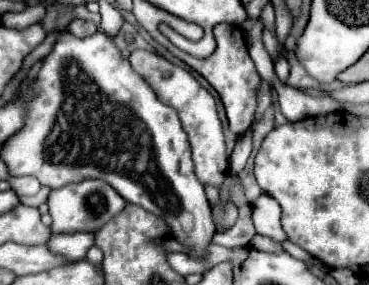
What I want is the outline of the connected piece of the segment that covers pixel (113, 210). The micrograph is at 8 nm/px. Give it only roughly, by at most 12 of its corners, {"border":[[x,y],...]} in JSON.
{"border":[[107,183],[51,191],[51,235],[99,231],[125,201]]}

